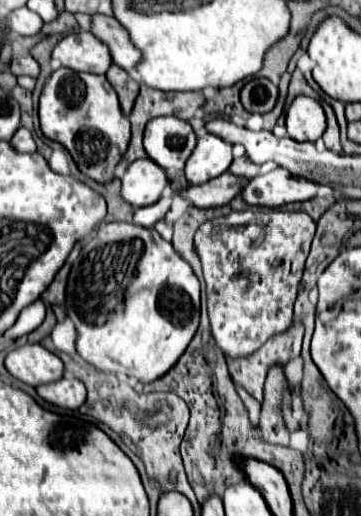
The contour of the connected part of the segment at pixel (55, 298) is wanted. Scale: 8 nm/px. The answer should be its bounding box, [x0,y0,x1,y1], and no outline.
[43,266,69,304]

